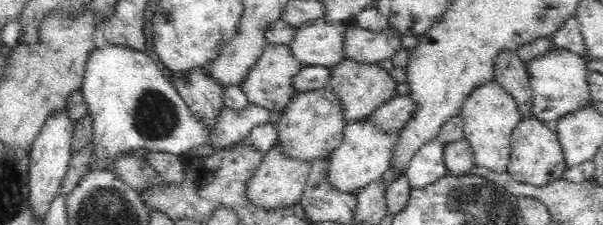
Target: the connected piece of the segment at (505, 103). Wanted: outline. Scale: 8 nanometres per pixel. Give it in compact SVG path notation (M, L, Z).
M494 79L473 88L463 101L460 117L463 121L464 139L475 154L474 166L493 172L505 172L510 161L510 141L513 129L525 116L520 114L519 103Z

